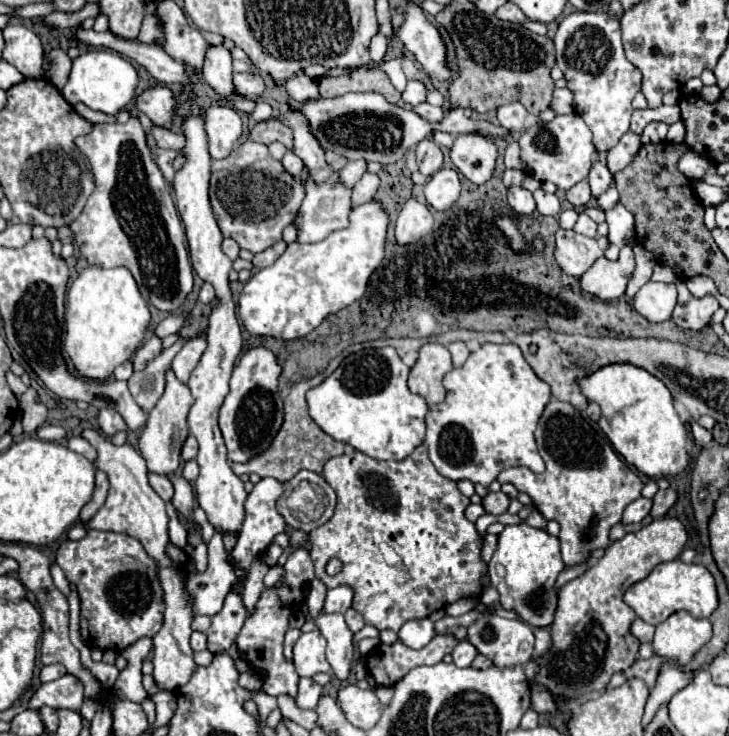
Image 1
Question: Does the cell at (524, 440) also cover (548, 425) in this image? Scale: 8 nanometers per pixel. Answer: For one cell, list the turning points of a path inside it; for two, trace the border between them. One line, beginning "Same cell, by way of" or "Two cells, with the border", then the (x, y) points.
Two cells, with the border (544, 461), (542, 454), (539, 452), (534, 433), (537, 429), (539, 418), (541, 417), (541, 414), (543, 413), (545, 406), (549, 403), (550, 398)

